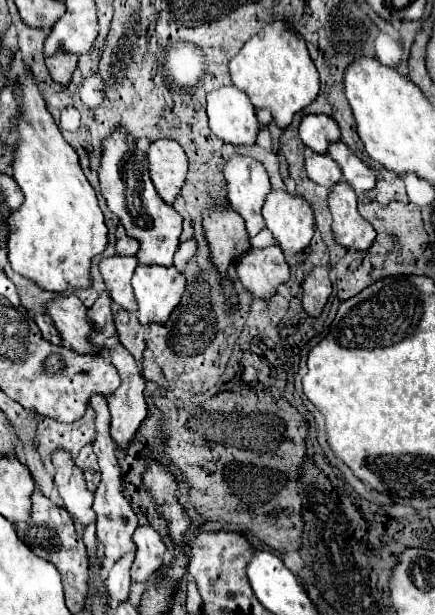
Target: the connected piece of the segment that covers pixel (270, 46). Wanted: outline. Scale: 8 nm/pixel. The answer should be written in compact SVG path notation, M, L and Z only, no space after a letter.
M272 21L264 25L230 61L232 83L246 91L254 107L268 109L280 129L292 123L294 113L310 105L318 91L318 71L308 55L306 41L284 21Z

